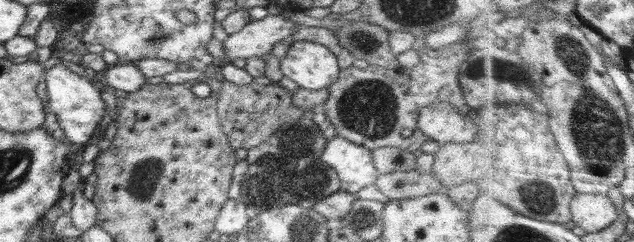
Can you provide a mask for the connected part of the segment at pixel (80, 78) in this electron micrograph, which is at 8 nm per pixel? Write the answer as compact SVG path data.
M54 65L52 69L48 69L45 80L49 100L47 106L56 115L64 135L79 148L89 144L98 125L106 123L108 119L106 105L101 99L101 91L92 85L90 76L76 75L74 71L62 65Z

